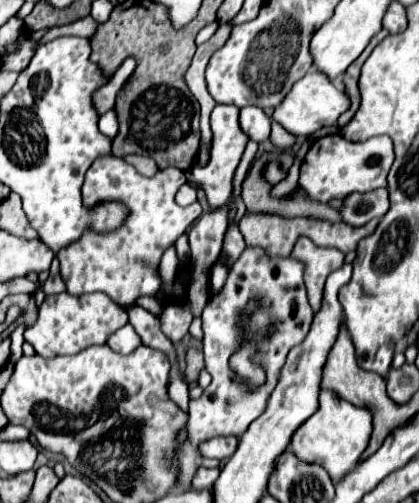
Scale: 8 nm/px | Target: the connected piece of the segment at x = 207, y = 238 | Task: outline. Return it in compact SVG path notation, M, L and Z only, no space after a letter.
M227 206L203 214L189 230L191 284L186 303L189 304L193 316L201 316L209 300L209 272L211 266L215 264L215 258L219 258L221 254L225 232L227 232Z

